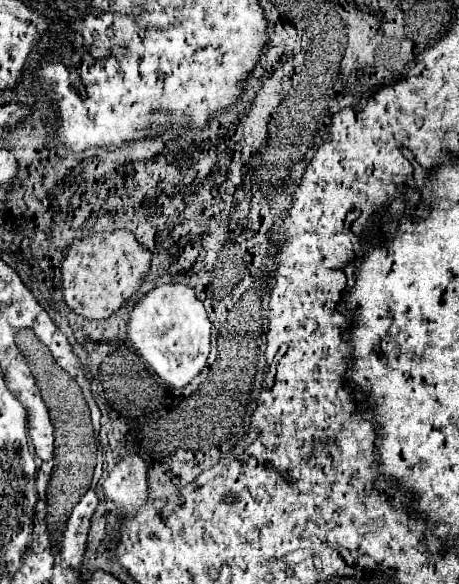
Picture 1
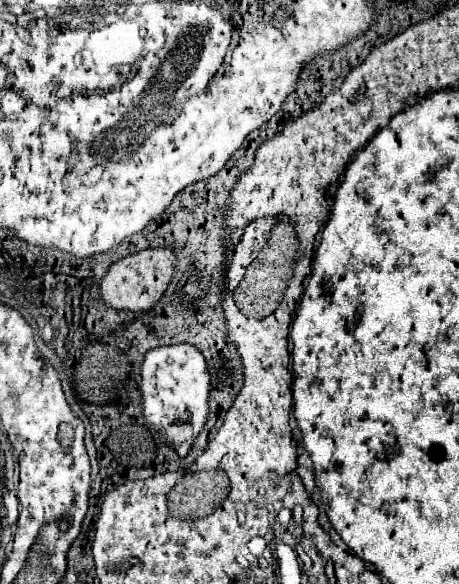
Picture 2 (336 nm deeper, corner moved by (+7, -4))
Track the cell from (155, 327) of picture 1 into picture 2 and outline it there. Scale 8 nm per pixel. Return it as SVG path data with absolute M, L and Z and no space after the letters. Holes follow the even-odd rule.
M178 343L168 347L156 347L146 353L142 363L142 401L144 401L144 417L150 427L160 427L162 419L170 423L188 421L186 409L190 409L190 423L194 435L198 435L206 423L208 415L208 387L210 375L206 371L206 361L202 353L190 343Z

